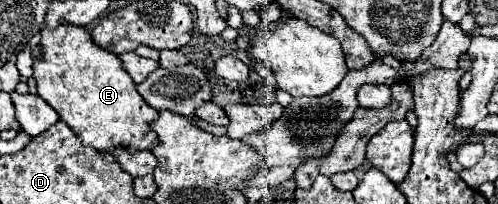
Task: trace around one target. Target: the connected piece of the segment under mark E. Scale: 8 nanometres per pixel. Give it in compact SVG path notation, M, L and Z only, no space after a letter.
M62 22L58 28L42 28L42 60L34 62L34 78L38 82L38 96L42 96L60 116L62 122L82 140L84 146L92 146L100 152L114 152L116 148L128 148L128 152L152 150L158 144L156 134L150 134L150 124L158 118L158 112L146 102L136 90L132 78L124 72L118 56L94 46L90 32L80 26Z

